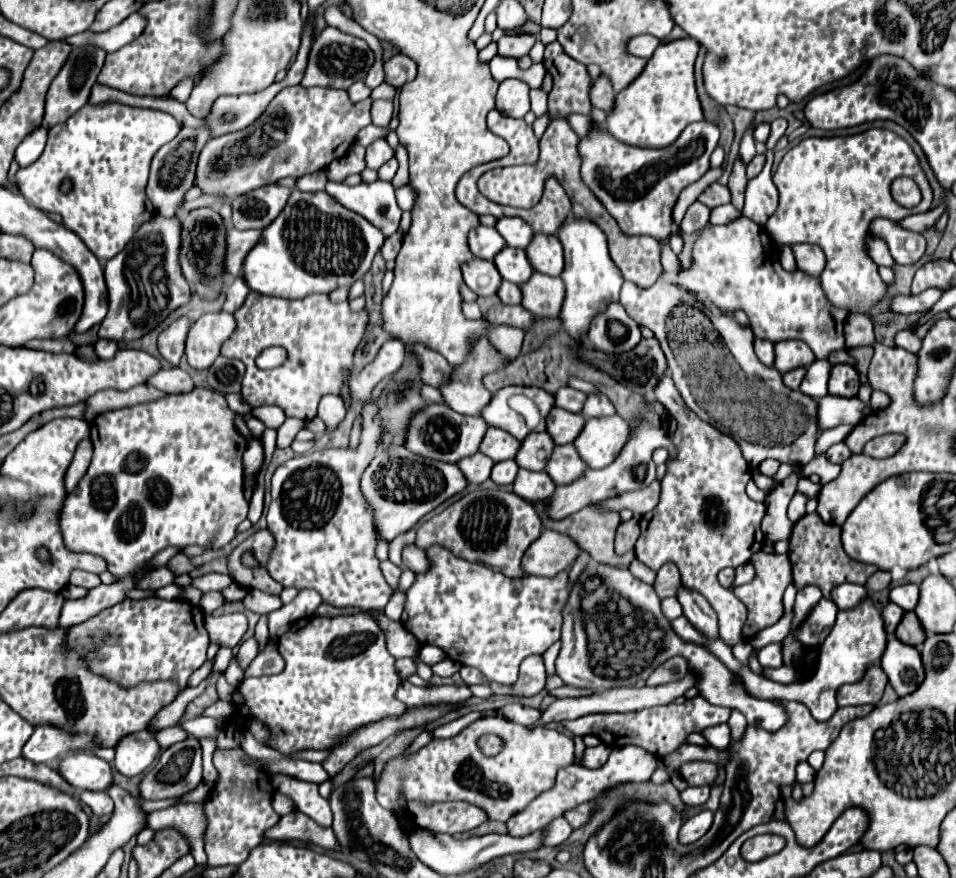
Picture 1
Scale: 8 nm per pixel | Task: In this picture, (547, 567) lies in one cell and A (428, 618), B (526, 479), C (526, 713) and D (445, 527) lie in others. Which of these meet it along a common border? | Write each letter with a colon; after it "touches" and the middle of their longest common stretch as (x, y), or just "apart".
A: touches (547, 576)
B: apart
C: apart
D: touches (526, 550)

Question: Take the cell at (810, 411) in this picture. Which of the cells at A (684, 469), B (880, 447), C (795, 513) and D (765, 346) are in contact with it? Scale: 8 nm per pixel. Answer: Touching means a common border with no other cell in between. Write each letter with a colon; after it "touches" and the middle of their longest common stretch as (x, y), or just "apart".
A: touches (707, 421)
B: apart
C: touches (787, 508)
D: touches (758, 357)

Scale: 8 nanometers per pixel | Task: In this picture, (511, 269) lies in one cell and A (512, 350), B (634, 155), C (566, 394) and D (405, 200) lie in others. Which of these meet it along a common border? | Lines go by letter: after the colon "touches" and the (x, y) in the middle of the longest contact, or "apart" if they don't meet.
A: apart
B: apart
C: apart
D: apart

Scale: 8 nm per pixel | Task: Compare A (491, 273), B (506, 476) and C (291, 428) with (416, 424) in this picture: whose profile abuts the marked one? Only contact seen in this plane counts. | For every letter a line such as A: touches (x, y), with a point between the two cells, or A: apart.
A: apart
B: apart
C: apart

